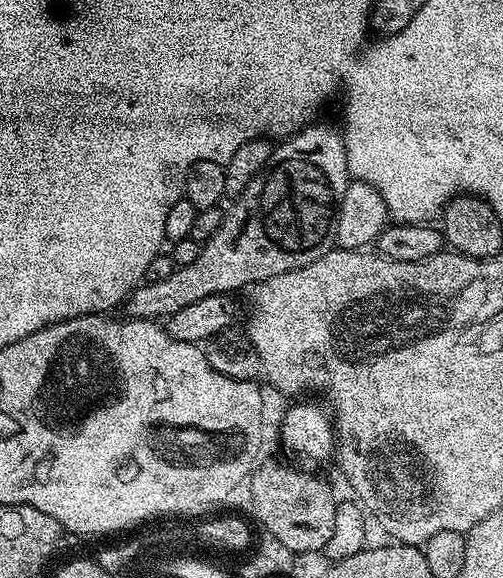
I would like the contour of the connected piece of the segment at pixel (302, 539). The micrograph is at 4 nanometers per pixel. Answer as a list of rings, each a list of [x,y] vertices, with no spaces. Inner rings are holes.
[[[264,461],[248,478],[250,505],[254,508],[255,519],[263,525],[261,528],[276,535],[294,553],[317,553],[325,550],[328,539],[332,539],[332,527],[336,527],[336,507],[339,502],[339,498],[334,497],[330,490],[329,483],[324,478],[317,477],[314,474],[317,472],[307,471],[297,464]]]

